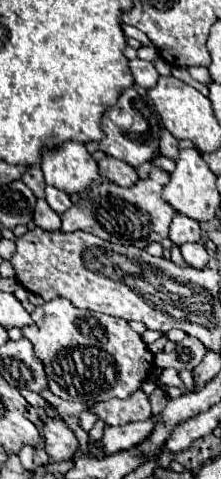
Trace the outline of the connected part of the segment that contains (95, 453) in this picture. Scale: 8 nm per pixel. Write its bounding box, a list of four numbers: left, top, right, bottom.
[87,417,157,457]

